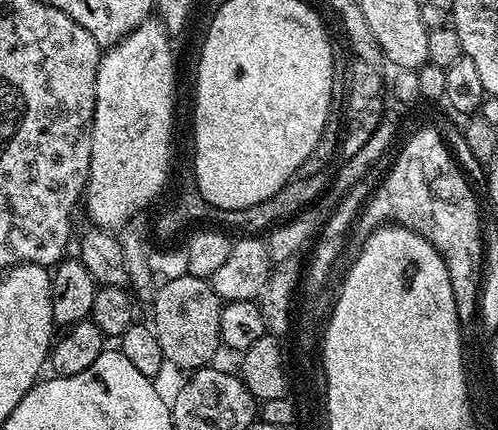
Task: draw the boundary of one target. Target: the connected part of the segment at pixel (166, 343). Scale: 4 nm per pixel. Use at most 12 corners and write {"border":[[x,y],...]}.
{"border":[[169,278],[150,325],[187,372],[219,350],[222,299],[206,278]]}

